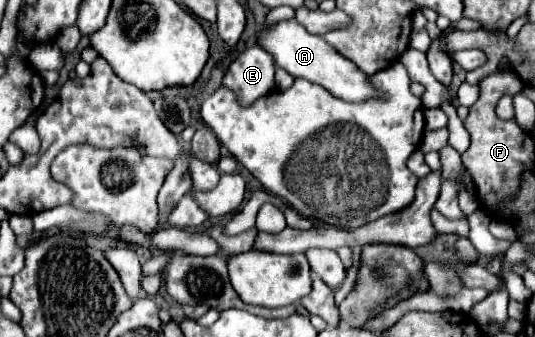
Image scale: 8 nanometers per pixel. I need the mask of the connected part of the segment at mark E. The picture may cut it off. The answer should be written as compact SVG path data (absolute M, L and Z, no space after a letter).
M255 44L251 48L245 48L241 56L235 58L223 78L223 86L231 88L243 106L249 106L275 88L273 74L273 56L263 46Z

